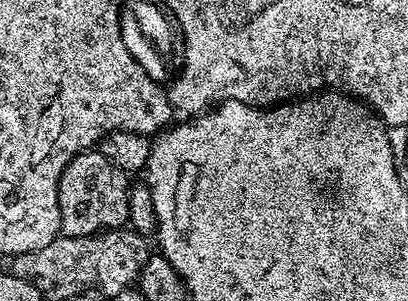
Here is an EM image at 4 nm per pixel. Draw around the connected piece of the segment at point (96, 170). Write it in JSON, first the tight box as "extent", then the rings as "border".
{"extent":[59,150,129,236],"border":[[[83,150],[79,152],[63,168],[59,176],[59,224],[64,236],[94,236],[95,233],[112,228],[121,228],[127,224],[127,189],[129,187],[128,173],[122,172],[109,158],[105,158],[102,151]]]}

